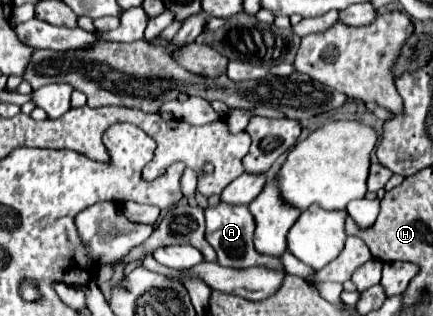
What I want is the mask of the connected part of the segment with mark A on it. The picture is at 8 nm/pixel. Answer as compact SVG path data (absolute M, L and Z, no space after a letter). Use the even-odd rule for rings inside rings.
M220 201L214 207L206 207L204 209L206 215L206 239L208 243L216 249L218 253L218 263L222 267L236 267L236 269L244 269L244 267L254 267L254 265L266 265L272 269L282 269L282 263L274 257L268 255L260 255L254 247L254 217L248 209L248 205L228 205L224 201Z

